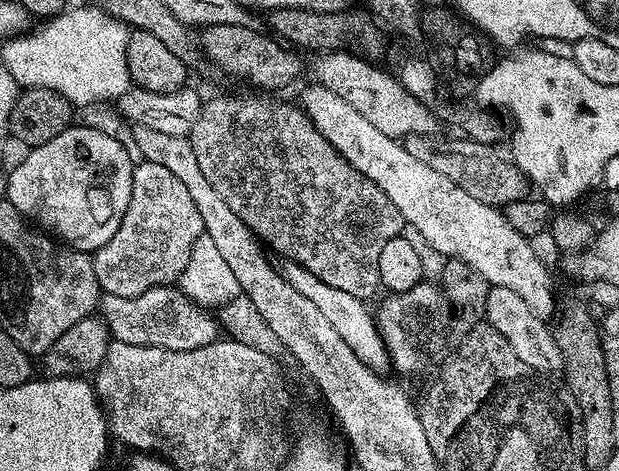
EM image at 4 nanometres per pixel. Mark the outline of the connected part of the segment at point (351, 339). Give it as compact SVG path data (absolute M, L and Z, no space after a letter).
M287 262L284 267L284 274L292 286L304 296L311 298L313 304L324 313L325 319L329 320L333 328L338 329L344 342L356 353L364 365L371 367L379 373L386 373L391 370L390 355L386 351L385 341L378 330L378 325L372 311L369 311L363 300L352 297L352 293L344 293L340 289L332 289L332 285L324 285L308 269L301 267L299 263Z

